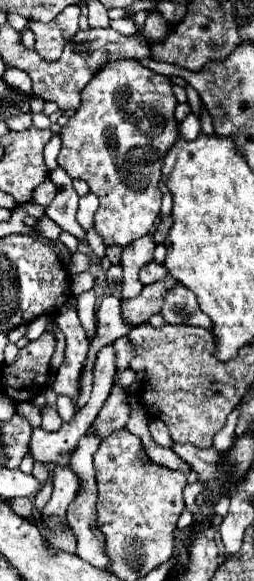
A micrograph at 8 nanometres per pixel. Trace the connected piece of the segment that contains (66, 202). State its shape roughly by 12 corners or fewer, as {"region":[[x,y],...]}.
{"region":[[63,167],[49,171],[57,187],[45,209],[61,229],[79,241],[85,229],[77,223],[79,195]]}

